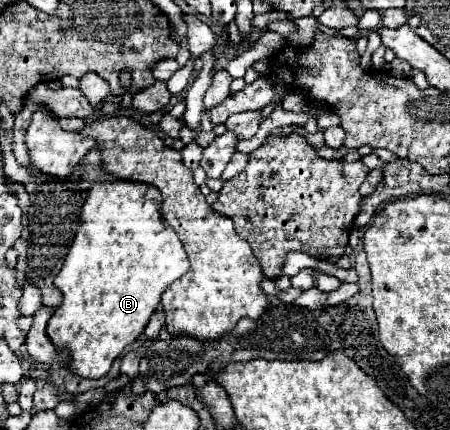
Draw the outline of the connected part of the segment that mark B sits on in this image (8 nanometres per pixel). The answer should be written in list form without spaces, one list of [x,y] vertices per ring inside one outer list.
[[[111,180],[111,182],[95,182],[89,190],[87,202],[82,206],[81,221],[77,231],[77,236],[71,244],[71,250],[63,262],[63,268],[59,270],[59,274],[55,276],[55,286],[61,290],[63,294],[63,304],[53,312],[49,324],[47,324],[47,334],[51,338],[51,342],[57,348],[67,348],[71,354],[71,362],[69,368],[71,372],[83,376],[83,378],[101,378],[111,370],[113,360],[129,346],[137,340],[137,336],[145,330],[151,314],[157,310],[159,302],[161,302],[161,294],[165,292],[167,286],[171,286],[175,280],[179,280],[183,274],[189,272],[189,258],[187,252],[181,244],[181,240],[177,238],[175,230],[171,230],[171,226],[167,226],[163,214],[161,214],[161,194],[157,188],[153,188],[151,184],[143,184],[143,182],[131,182],[131,180]]]

